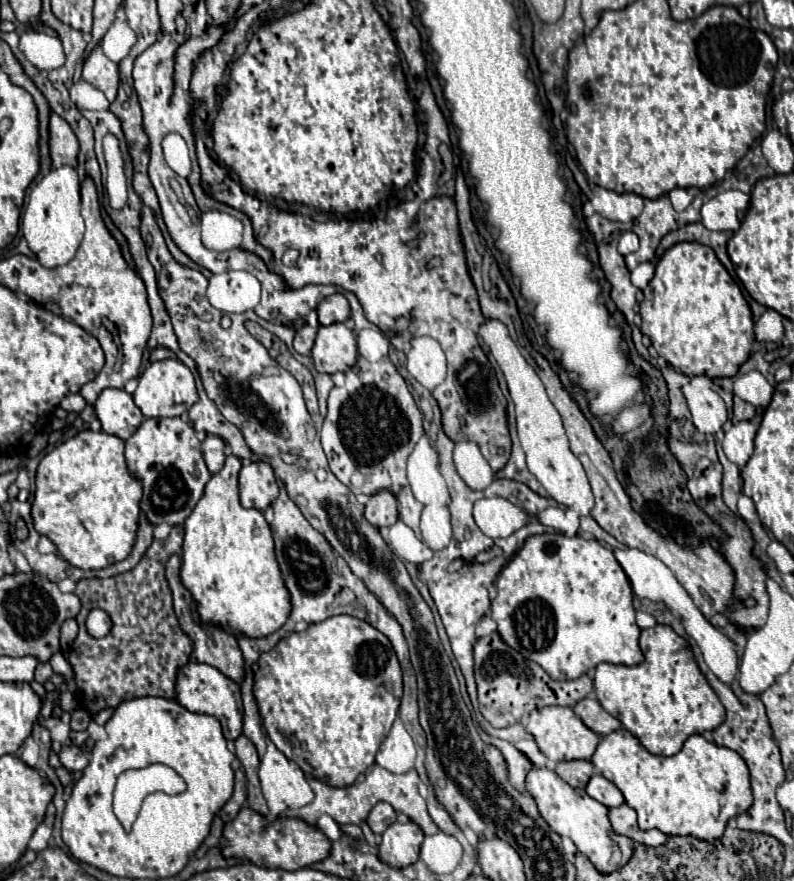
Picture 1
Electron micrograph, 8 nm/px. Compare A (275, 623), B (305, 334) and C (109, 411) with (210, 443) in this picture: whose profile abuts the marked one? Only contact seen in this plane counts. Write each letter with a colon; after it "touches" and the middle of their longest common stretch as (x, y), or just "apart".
A: touches (223, 465)
B: apart
C: apart

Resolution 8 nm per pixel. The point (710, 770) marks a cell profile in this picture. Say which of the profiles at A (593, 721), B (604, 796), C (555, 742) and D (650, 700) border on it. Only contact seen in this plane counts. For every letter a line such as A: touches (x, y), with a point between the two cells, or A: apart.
A: touches (611, 731)
B: touches (615, 786)
C: touches (595, 748)
D: touches (656, 754)

